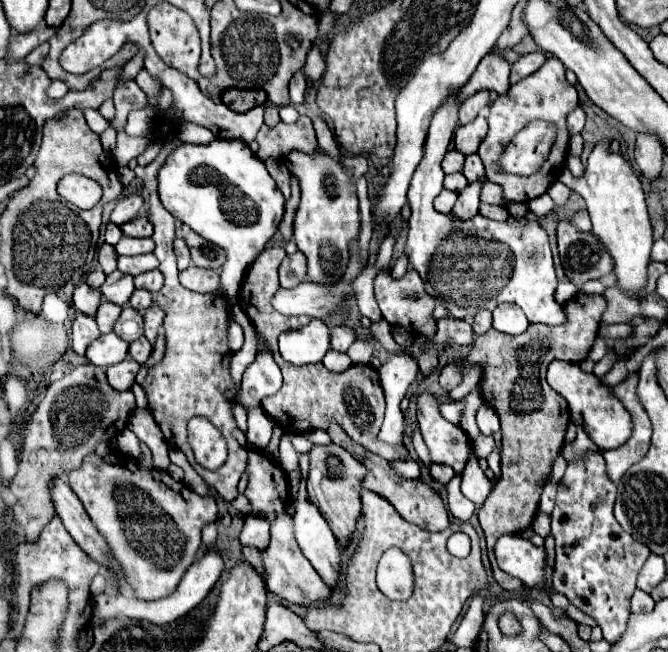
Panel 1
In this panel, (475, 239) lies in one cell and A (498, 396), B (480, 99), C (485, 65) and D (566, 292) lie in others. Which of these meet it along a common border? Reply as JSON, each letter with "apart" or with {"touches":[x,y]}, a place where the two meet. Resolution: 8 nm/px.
{"A":{"touches":[553,324]},"B":{"touches":[457,114]},"C":{"touches":[457,96]},"D":{"touches":[554,296]}}

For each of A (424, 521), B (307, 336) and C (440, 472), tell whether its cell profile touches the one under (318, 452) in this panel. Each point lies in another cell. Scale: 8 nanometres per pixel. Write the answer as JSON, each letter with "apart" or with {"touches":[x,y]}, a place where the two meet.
{"A":{"touches":[354,459]},"B":"apart","C":"apart"}

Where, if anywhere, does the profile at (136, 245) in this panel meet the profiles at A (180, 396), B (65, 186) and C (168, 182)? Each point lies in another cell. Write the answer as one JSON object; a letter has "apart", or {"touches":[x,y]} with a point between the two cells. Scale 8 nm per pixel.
{"A":{"touches":[154,243]},"B":"apart","C":"apart"}

